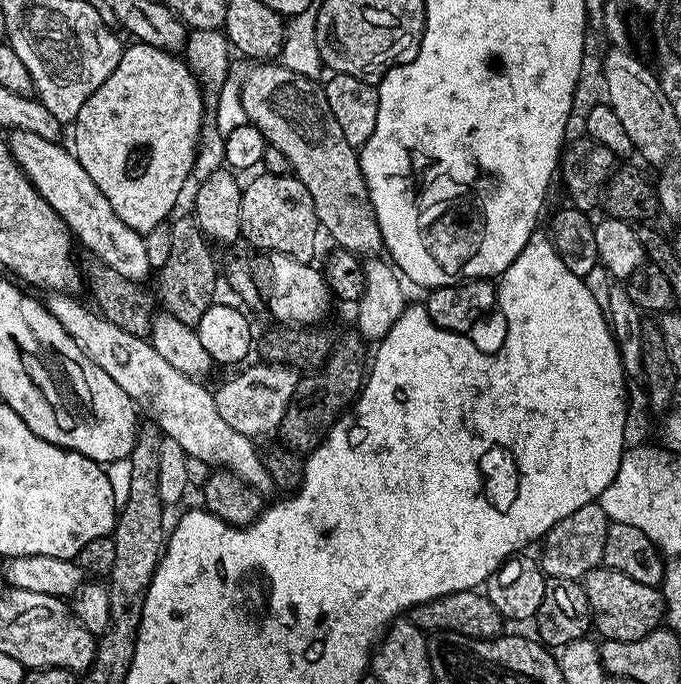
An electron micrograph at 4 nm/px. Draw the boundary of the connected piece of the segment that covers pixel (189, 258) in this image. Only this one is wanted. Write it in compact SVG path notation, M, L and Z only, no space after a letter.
M195 215L178 216L171 221L170 258L166 258L166 266L158 269L160 300L168 307L165 308L167 315L178 318L184 324L195 326L214 302L215 296L212 295L216 292L216 264L212 261L212 252L208 249L210 244L204 231L196 225Z

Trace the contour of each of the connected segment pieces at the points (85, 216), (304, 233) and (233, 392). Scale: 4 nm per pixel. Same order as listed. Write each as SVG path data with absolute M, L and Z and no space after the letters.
M12 130L7 133L6 139L17 166L23 170L38 194L46 198L48 205L63 218L64 225L79 245L81 242L86 251L92 252L88 254L118 270L122 278L144 282L150 275L144 236L130 230L130 226L126 226L126 222L114 214L114 206L106 202L106 194L94 186L94 178L82 170L75 155L64 144L38 138L38 134Z
M256 174L242 188L242 210L240 211L240 234L256 248L265 248L265 253L288 255L298 262L309 263L316 252L318 221L314 202L306 186L295 175L269 176Z
M249 363L245 372L232 376L220 389L215 389L218 413L233 430L251 438L259 438L267 432L275 433L284 420L288 407L297 399L301 387L301 373L286 364Z

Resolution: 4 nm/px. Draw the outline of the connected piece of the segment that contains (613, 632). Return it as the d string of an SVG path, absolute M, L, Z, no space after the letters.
M607 566L587 572L582 583L592 611L592 628L600 631L604 640L638 642L638 638L646 638L661 627L665 619L664 594L659 587L634 582L634 578L626 578L626 574Z

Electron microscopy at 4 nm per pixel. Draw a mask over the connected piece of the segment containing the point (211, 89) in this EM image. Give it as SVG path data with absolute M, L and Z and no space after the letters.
M191 29L185 37L182 49L185 64L200 87L203 99L203 126L200 127L199 146L196 148L195 164L192 167L192 178L195 183L205 181L211 174L221 171L225 165L225 136L218 132L216 116L220 92L226 80L227 70L232 61L232 48L228 37L221 29Z

